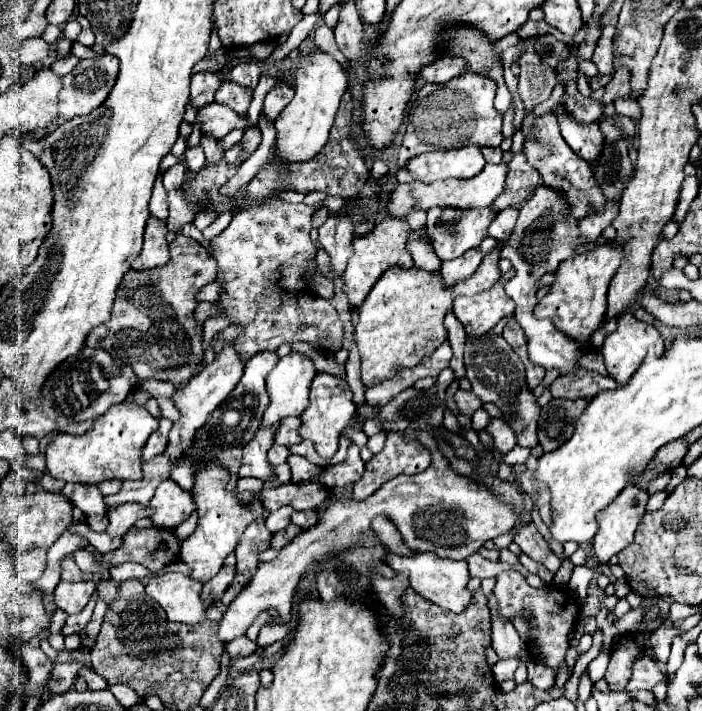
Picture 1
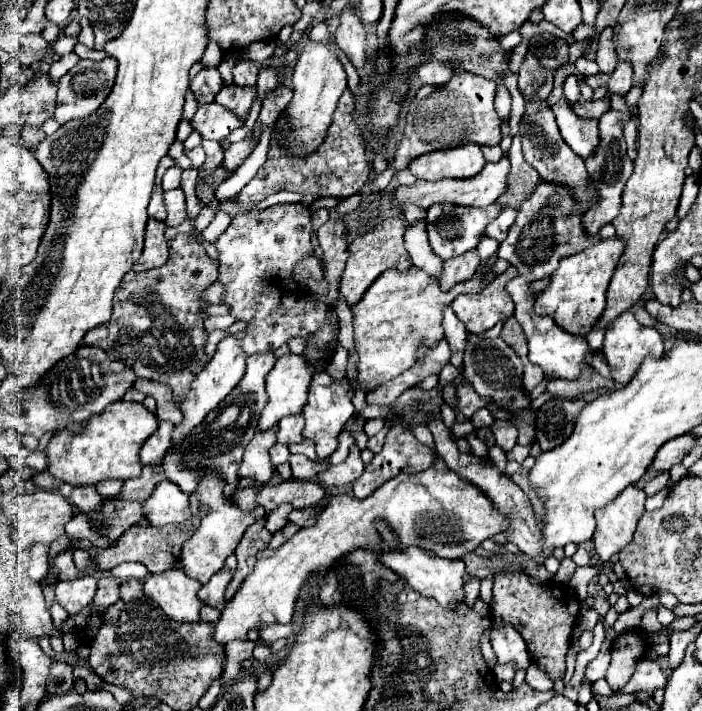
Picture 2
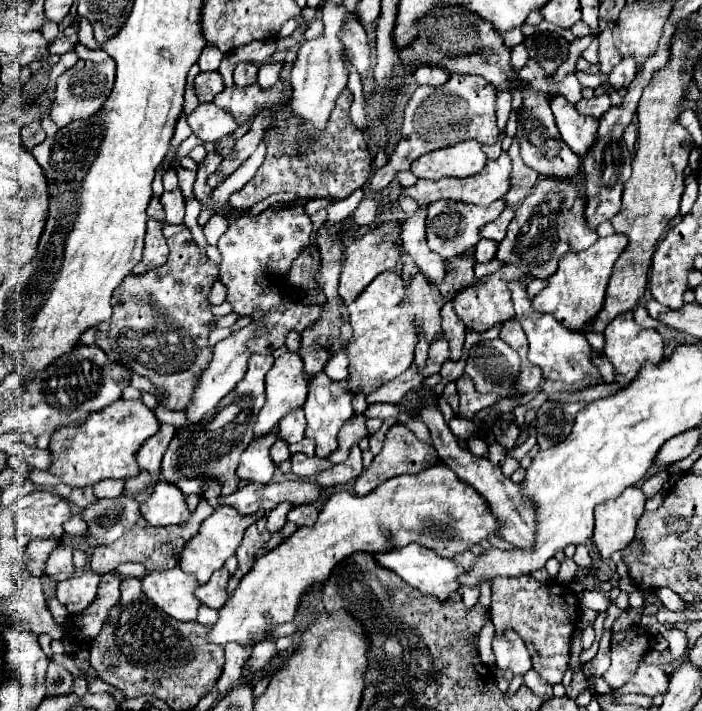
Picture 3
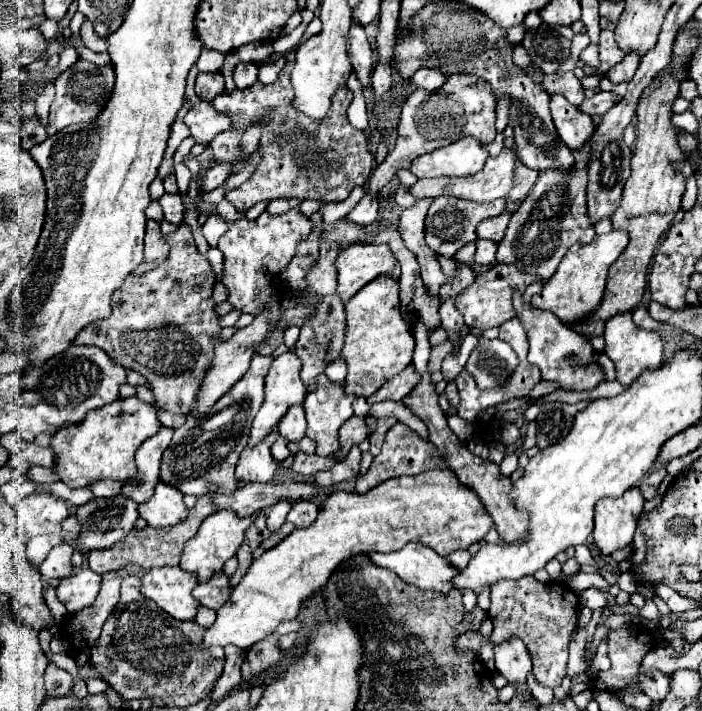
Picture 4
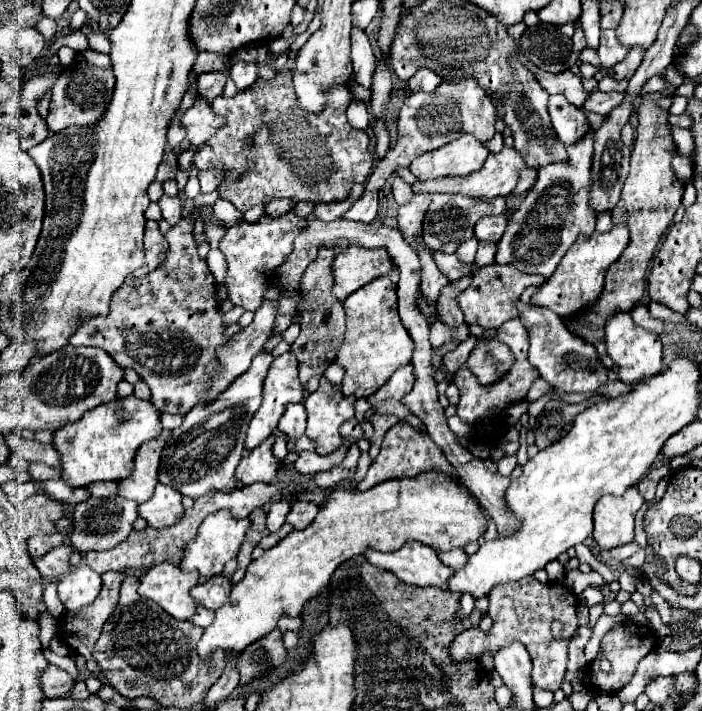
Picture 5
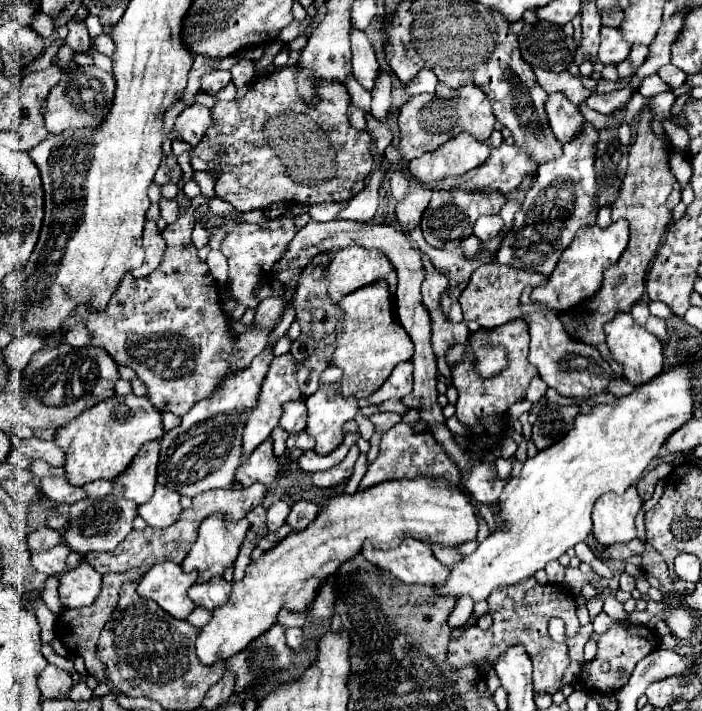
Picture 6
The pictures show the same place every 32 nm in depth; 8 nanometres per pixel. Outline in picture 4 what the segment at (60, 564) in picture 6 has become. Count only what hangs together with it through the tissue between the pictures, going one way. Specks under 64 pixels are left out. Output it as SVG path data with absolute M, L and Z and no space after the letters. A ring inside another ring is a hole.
M60 544L50 550L48 558L40 564L40 574L50 580L62 580L72 574L72 552L74 548L68 544Z

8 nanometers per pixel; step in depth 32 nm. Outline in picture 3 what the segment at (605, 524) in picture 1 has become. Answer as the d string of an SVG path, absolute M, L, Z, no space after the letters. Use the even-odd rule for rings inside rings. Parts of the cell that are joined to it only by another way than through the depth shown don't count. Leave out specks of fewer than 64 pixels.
M630 486L620 498L608 500L594 510L596 528L592 540L604 560L632 542L636 522L644 514L644 502L644 492L638 486Z

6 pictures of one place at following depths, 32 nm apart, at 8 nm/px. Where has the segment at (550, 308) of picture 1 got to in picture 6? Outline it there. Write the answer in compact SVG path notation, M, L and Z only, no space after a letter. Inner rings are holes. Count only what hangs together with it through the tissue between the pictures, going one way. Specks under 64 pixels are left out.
M624 220L610 224L610 228L606 228L606 230L602 230L598 226L584 228L584 232L576 234L574 244L564 250L564 256L560 258L560 264L548 278L546 286L533 289L530 298L546 304L548 308L552 308L558 314L576 308L584 300L592 298L596 290L600 290L604 270L608 266L616 264L616 260L622 256L622 252L626 248L626 244L628 244L628 224L624 224Z

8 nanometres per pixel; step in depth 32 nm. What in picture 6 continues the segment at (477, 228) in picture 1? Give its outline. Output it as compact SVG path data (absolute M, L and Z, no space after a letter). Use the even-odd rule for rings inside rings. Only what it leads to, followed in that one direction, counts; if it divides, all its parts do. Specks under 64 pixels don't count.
M434 192L432 194L432 202L440 202L440 204L430 206L424 212L424 218L422 218L424 240L432 248L452 250L452 248L458 248L460 242L472 234L474 222L480 216L484 216L484 214L498 214L500 208L506 202L506 196L500 196L500 192L496 192L496 196L472 196L470 192Z

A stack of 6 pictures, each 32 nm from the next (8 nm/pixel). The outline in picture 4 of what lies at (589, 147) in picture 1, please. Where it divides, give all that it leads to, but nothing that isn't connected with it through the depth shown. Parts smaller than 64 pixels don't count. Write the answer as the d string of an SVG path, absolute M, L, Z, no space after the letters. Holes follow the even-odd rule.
M552 96L550 110L556 130L568 148L580 150L584 144L588 144L588 140L592 140L592 134L596 130L592 118L588 114L582 114L564 96Z

